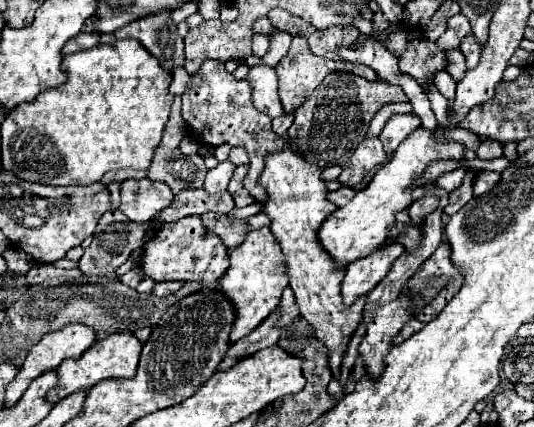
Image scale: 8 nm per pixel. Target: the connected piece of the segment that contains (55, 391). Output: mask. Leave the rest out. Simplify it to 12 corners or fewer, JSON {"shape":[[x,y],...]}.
{"shape":[[114,332],[58,366],[50,404],[136,374],[142,342]]}

